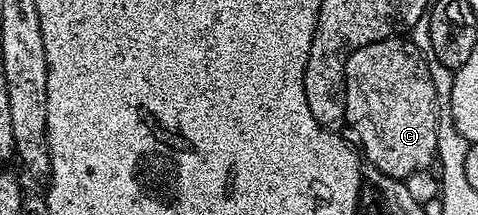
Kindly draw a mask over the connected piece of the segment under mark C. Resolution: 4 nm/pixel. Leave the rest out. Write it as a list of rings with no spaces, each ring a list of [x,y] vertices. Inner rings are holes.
[[[402,37],[356,49],[346,62],[346,123],[354,126],[369,166],[394,179],[409,180],[435,162],[440,112],[427,56]]]

